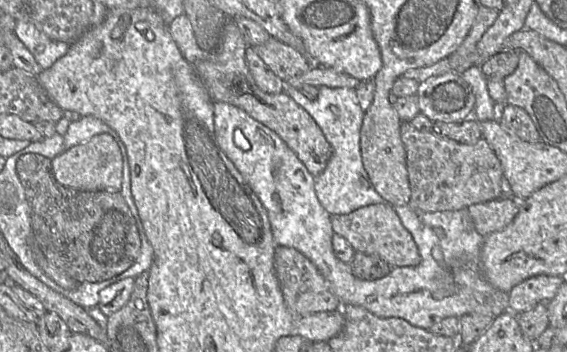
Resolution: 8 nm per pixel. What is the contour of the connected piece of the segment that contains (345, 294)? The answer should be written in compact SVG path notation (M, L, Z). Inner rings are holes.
M225 102L213 105L214 129L217 142L233 162L242 177L267 211L272 234L277 245L294 247L313 262L329 283L332 291L344 304L359 305L380 317L400 317L416 327L429 329L446 317L461 318L467 314L480 314L497 318L509 311L509 295L494 288L483 274L481 249L484 238L463 224L461 211L418 212L407 204L393 207L403 226L411 233L418 247L421 261L416 266L393 267L384 277L375 280L357 278L349 263L336 257L332 238L334 231L331 215L323 208L315 193L315 177L297 155L271 129L253 119L243 109Z

